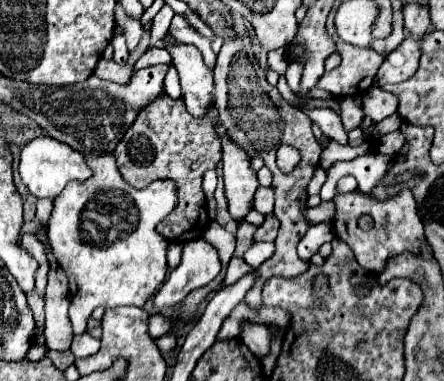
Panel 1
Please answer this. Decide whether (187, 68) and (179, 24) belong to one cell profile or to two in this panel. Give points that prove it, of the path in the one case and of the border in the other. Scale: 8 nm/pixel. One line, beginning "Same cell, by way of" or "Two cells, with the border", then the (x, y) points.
Two cells, with the border (169, 32), (181, 43), (190, 43), (198, 47), (202, 53), (205, 66), (213, 71)

